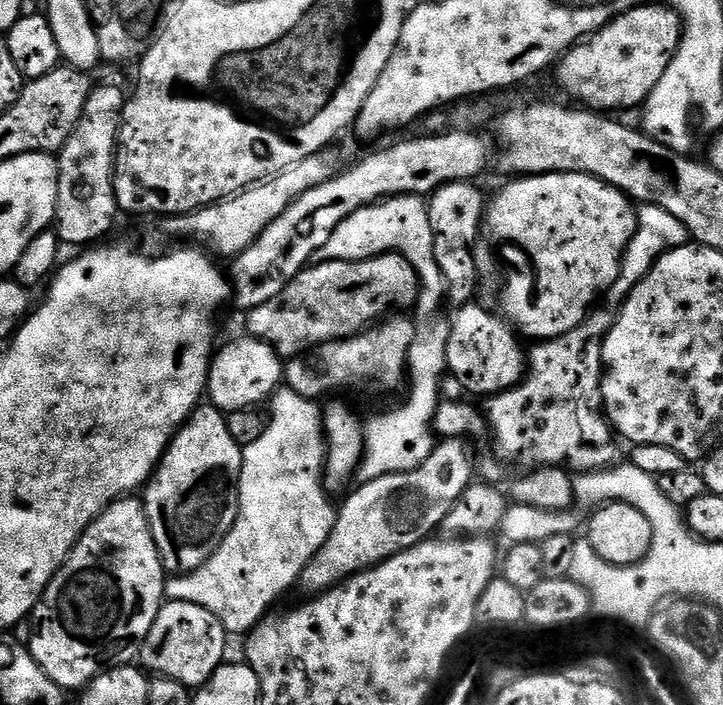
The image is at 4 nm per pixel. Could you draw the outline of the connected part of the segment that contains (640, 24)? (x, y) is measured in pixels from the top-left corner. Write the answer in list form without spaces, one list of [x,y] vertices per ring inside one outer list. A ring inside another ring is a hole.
[[[642,2],[637,8],[622,13],[604,28],[599,28],[587,40],[575,44],[569,52],[565,52],[555,65],[556,80],[585,109],[595,110],[600,114],[616,114],[619,108],[639,109],[648,95],[662,82],[662,74],[666,74],[666,66],[674,58],[680,45],[682,21],[672,7]]]

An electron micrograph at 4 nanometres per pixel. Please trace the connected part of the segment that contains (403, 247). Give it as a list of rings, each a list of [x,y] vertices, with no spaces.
[[[405,194],[403,196],[390,196],[377,203],[367,204],[365,208],[359,208],[354,214],[350,214],[336,227],[330,242],[316,251],[315,259],[323,262],[325,260],[369,260],[371,256],[383,256],[385,254],[399,254],[407,256],[412,267],[420,270],[428,258],[430,260],[430,241],[433,239],[433,230],[428,220],[429,205],[416,194]]]

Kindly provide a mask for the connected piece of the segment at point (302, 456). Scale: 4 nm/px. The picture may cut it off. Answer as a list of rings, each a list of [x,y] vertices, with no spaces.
[[[281,386],[272,395],[266,408],[268,425],[262,438],[243,445],[240,471],[240,509],[234,526],[214,554],[198,570],[176,574],[167,581],[168,600],[194,602],[222,622],[224,631],[233,637],[243,637],[269,615],[272,603],[283,592],[297,587],[300,575],[318,550],[330,538],[336,521],[337,505],[324,483],[324,466],[328,446],[324,435],[324,414],[313,397],[298,394],[294,389]]]

